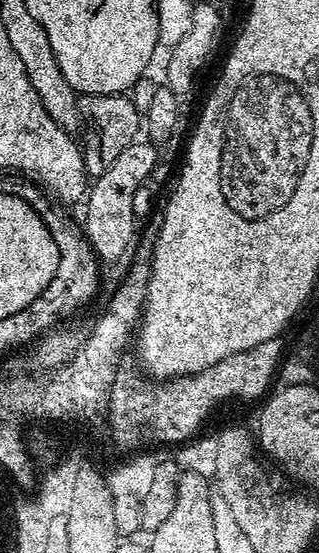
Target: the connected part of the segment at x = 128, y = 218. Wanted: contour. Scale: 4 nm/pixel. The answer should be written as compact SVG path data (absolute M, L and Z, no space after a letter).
M137 142L126 146L118 159L110 165L106 174L95 177L86 193L86 205L82 227L100 264L100 278L105 289L115 289L131 268L138 239L136 228L136 191L148 180L156 168L157 145Z

